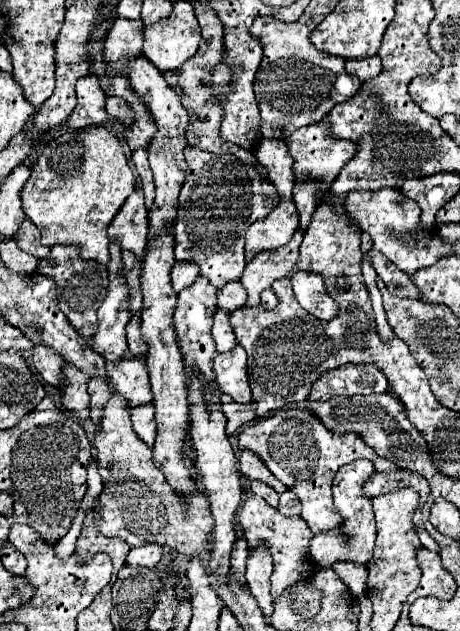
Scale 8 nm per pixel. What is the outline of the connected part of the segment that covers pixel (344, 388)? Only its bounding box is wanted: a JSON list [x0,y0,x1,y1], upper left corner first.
[309,364,387,400]

